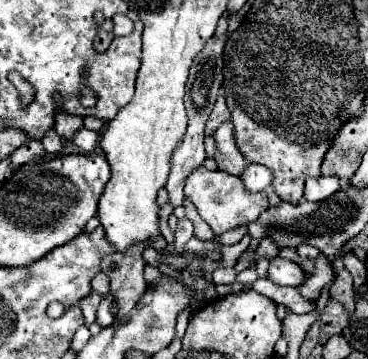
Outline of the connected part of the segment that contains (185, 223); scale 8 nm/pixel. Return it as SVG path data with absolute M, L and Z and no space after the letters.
M186 217L178 219L178 229L176 229L176 233L174 233L176 249L178 249L178 251L182 251L184 243L186 243L190 237L192 237L192 221L190 221L190 219L186 219Z

